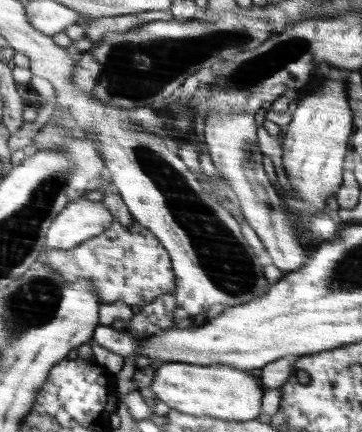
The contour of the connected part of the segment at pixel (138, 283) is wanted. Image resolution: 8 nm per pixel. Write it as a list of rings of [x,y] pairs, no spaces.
[[[113,219],[104,234],[81,243],[71,250],[45,248],[45,260],[49,267],[57,269],[69,281],[89,279],[95,285],[100,304],[125,302],[144,307],[157,296],[176,290],[176,273],[168,249],[157,237],[139,222],[133,220],[131,227],[124,227]]]

